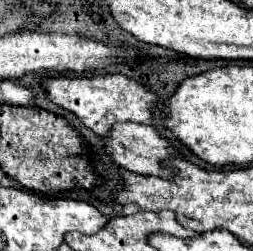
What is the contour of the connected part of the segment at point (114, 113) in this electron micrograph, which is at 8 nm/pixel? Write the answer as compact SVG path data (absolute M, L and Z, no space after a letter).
M105 74L105 76L79 76L79 78L49 78L43 82L43 88L49 92L49 98L73 112L87 128L99 136L109 136L115 122L153 122L153 108L159 102L159 96L147 90L143 84L127 78L123 74Z

